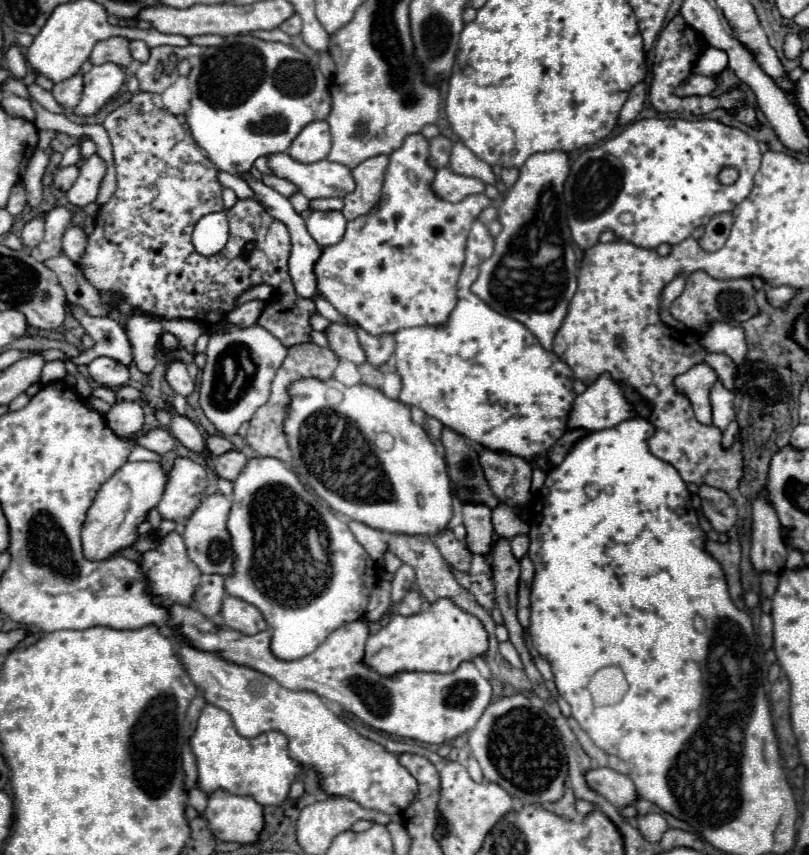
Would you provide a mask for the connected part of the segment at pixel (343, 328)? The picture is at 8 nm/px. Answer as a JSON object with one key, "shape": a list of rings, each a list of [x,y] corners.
{"shape":[[[332,324],[326,332],[330,350],[340,358],[340,360],[350,360],[354,364],[364,364],[366,354],[358,342],[358,336],[350,324]]]}

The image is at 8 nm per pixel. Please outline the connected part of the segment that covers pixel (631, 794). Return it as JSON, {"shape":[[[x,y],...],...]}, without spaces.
{"shape":[[[608,766],[590,768],[588,772],[584,772],[584,780],[594,792],[604,796],[616,808],[624,808],[624,806],[632,804],[638,796],[636,786],[632,784],[632,780],[624,774],[608,768]]]}

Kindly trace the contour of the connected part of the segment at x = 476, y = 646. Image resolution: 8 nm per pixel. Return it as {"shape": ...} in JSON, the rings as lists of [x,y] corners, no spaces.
{"shape":[[[440,598],[424,606],[418,614],[394,614],[386,626],[368,638],[364,662],[382,676],[392,676],[404,670],[454,672],[462,662],[484,656],[486,652],[488,632],[482,622],[456,606],[452,600]]]}

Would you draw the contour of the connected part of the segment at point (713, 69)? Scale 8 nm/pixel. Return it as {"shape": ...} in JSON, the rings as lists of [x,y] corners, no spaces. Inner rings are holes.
{"shape":[[[704,48],[694,66],[692,66],[692,72],[694,74],[702,74],[702,76],[710,76],[710,78],[716,78],[720,76],[724,70],[728,68],[728,54],[724,50],[718,50],[718,48]]]}

